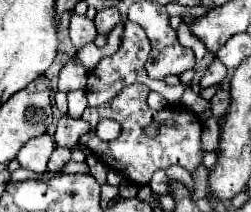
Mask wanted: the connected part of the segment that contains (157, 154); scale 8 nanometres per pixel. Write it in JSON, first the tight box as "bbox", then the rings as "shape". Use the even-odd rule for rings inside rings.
{"bbox":[80,83,202,185],"shape":[[[136,83],[132,87],[126,87],[124,91],[120,91],[120,95],[116,95],[116,99],[112,99],[112,103],[108,103],[108,107],[88,107],[84,113],[84,119],[90,121],[92,129],[90,133],[80,137],[80,143],[84,143],[100,161],[104,161],[110,169],[118,169],[126,179],[134,181],[136,185],[148,185],[150,177],[154,171],[158,169],[168,169],[170,165],[182,165],[188,171],[194,171],[200,161],[202,161],[202,153],[200,153],[200,121],[196,119],[194,113],[182,109],[182,107],[166,107],[160,111],[160,135],[158,137],[146,137],[144,135],[144,127],[152,123],[152,119],[156,119],[156,111],[152,111],[146,103],[148,97],[148,87]],[[102,119],[114,119],[120,123],[122,131],[120,137],[114,141],[102,141],[96,135],[96,123],[100,123]],[[166,119],[174,119],[172,127],[166,127]]]}

